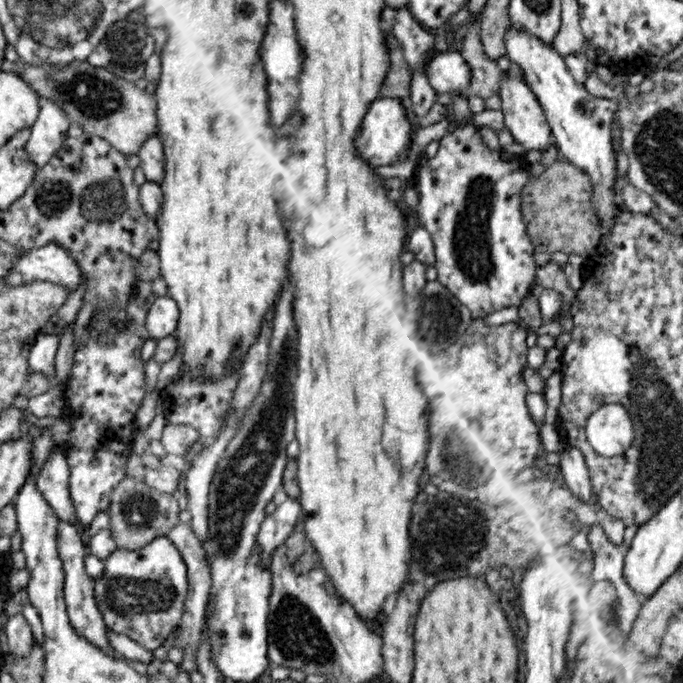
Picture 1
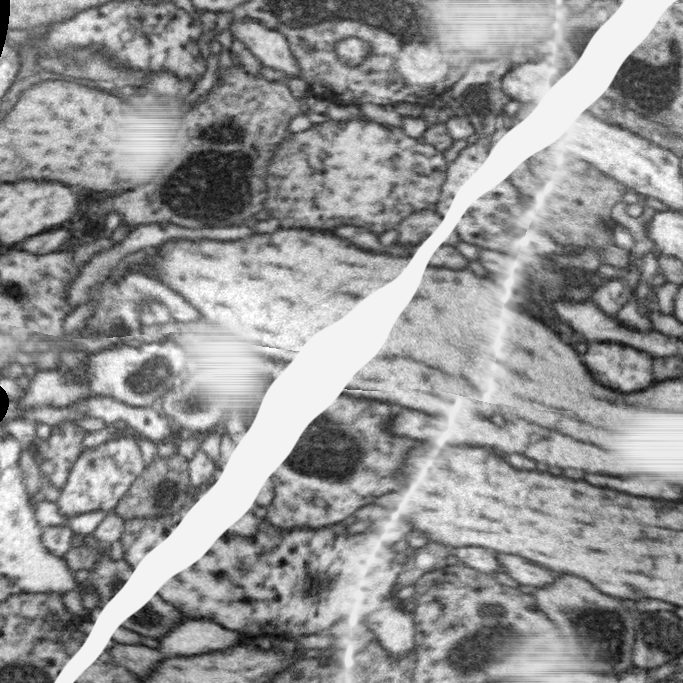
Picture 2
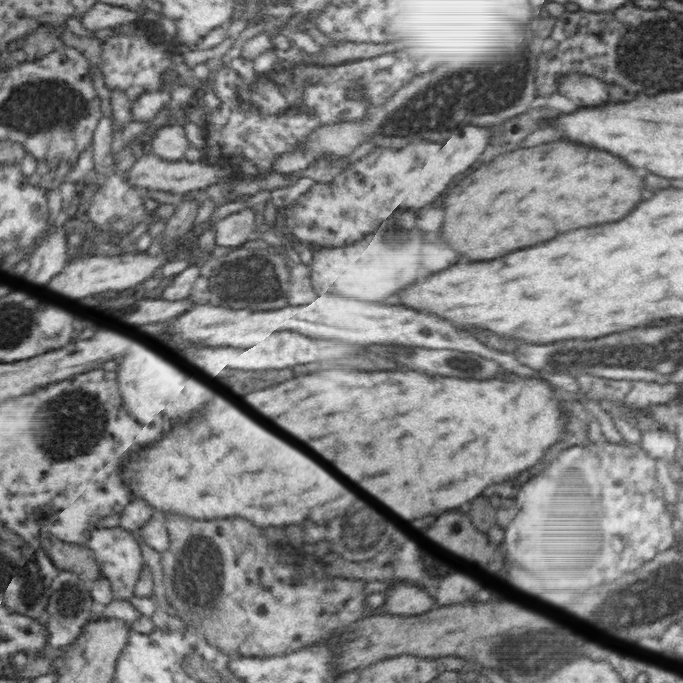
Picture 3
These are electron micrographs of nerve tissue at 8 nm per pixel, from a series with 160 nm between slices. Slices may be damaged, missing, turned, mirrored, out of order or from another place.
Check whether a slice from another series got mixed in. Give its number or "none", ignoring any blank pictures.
none

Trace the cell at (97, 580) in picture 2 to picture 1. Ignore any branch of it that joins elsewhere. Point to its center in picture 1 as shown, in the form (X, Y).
(84, 616)

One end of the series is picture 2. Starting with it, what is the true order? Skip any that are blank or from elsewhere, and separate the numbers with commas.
2, 1, 3

